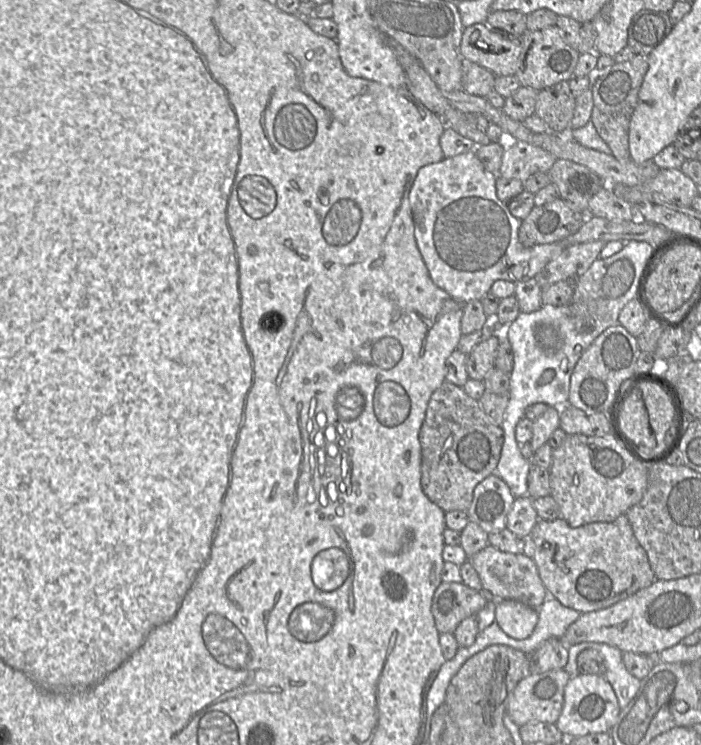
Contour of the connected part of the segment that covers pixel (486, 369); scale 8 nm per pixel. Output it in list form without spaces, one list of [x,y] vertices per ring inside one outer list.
[[[495,334],[467,354],[466,368],[470,379],[483,381],[485,376],[495,368],[499,344],[500,334]]]

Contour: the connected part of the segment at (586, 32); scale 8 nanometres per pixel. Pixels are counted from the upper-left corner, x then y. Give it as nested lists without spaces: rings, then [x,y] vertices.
[[[568,16],[557,17],[556,26],[565,42],[581,53],[595,53],[597,32],[592,22],[579,22]]]

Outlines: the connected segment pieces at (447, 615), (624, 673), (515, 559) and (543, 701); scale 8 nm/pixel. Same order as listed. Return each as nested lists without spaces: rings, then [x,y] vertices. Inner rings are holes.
[[[443,582],[434,592],[431,611],[440,634],[453,633],[465,618],[475,616],[487,600],[462,582]]]
[[[593,643],[590,649],[598,651],[605,664],[603,677],[611,685],[620,709],[625,708],[635,697],[640,680],[626,670],[619,649],[603,643]]]
[[[488,544],[468,560],[479,576],[482,589],[496,600],[515,600],[538,609],[546,597],[550,596],[528,553],[502,552]]]
[[[564,669],[551,670],[540,674],[527,673],[515,686],[505,715],[519,727],[532,722],[554,724],[561,714],[564,689],[570,678],[570,674]]]

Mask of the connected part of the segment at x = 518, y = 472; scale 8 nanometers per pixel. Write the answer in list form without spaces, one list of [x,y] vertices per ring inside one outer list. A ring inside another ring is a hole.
[[[625,242],[624,247],[618,253],[605,259],[598,257],[591,264],[589,269],[580,276],[572,300],[567,305],[542,305],[534,312],[520,312],[518,317],[503,329],[502,334],[509,340],[513,349],[514,363],[510,372],[509,402],[501,426],[504,432],[504,443],[500,460],[493,474],[496,474],[508,485],[515,498],[527,495],[527,477],[531,468],[530,461],[521,454],[519,443],[515,438],[517,423],[524,417],[526,408],[532,404],[544,403],[556,409],[562,409],[569,405],[570,379],[576,363],[583,352],[604,330],[614,325],[620,325],[618,316],[623,307],[634,299],[640,273],[651,250],[652,246],[647,242]]]

